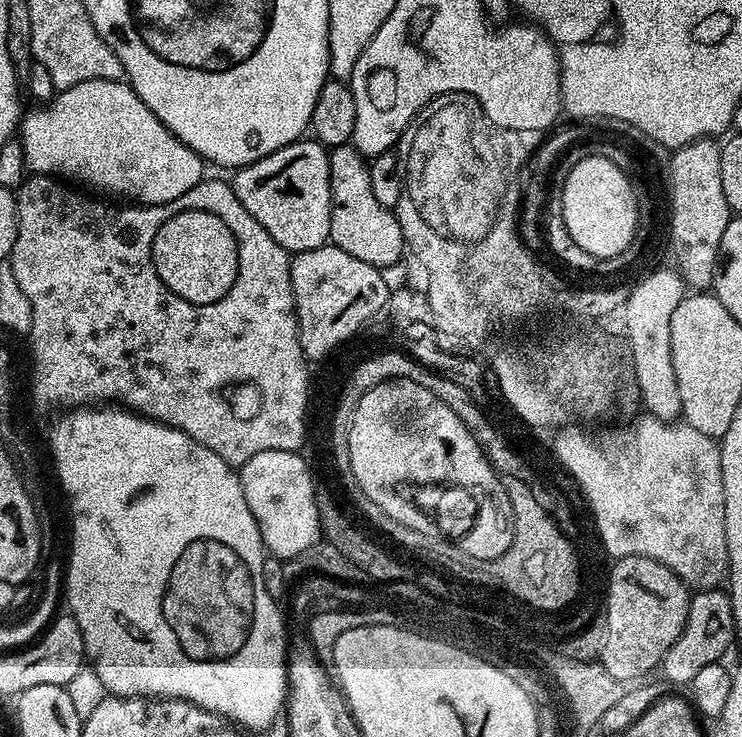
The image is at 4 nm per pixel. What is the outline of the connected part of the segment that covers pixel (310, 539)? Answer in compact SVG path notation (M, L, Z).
M266 450L254 454L254 458L246 461L238 472L244 497L260 527L260 539L264 541L265 549L281 561L302 554L307 548L313 548L322 536L319 506L316 504L318 484L312 481L312 472L302 457L295 452Z

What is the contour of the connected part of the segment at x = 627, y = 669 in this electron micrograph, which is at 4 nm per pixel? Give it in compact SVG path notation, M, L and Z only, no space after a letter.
M626 560L616 568L612 576L611 616L609 616L609 640L604 652L605 664L615 673L618 681L636 682L647 677L652 667L663 661L666 650L674 646L674 642L682 634L684 623L688 617L688 601L690 589L660 560Z

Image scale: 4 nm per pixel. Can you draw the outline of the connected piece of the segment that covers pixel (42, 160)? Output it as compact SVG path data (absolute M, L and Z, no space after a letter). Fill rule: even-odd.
M124 80L78 82L78 86L63 89L48 103L34 108L25 118L19 133L29 173L77 180L72 182L85 184L80 185L85 189L109 192L112 196L140 196L139 203L144 206L170 202L172 197L186 194L186 190L205 179L206 162L202 157L181 142Z

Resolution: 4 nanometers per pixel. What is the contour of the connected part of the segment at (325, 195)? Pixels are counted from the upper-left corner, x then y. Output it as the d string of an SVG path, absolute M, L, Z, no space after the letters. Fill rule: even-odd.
M301 138L253 164L239 169L231 181L238 202L262 222L262 226L289 253L321 248L329 243L332 187L329 149L315 138Z

